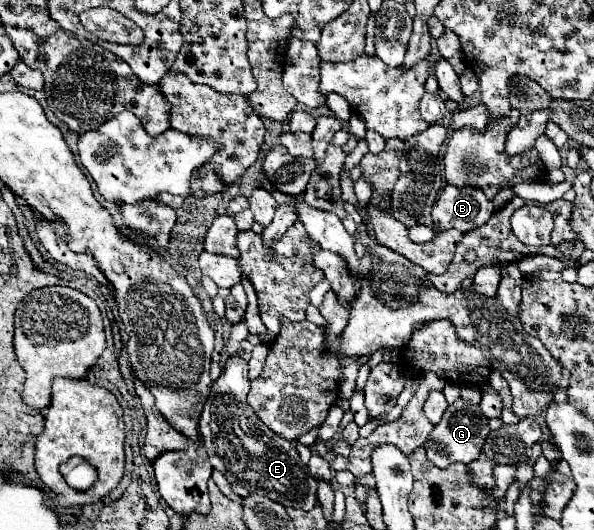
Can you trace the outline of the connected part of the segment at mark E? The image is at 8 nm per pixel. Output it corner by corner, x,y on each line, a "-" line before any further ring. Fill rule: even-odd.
231,355
213,383
209,399
199,419
199,433
213,469
221,471
229,483
239,483
247,491
265,495
281,505
293,505
309,511
317,501
317,481
309,473
307,465
299,459
293,441
275,435
247,405
249,375
247,361
239,355
-
245,423
247,431
245,431
-
299,503
299,505
297,505

